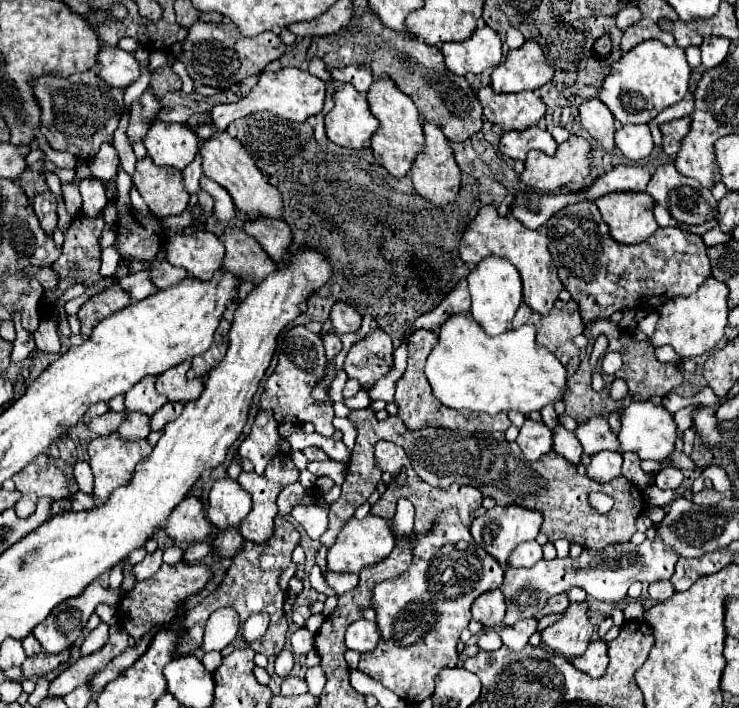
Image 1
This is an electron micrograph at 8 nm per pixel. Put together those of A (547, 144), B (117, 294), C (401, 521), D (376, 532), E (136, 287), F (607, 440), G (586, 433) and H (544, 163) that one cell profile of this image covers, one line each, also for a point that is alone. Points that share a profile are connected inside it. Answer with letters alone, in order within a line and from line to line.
A
B
C
D
E
F G
H

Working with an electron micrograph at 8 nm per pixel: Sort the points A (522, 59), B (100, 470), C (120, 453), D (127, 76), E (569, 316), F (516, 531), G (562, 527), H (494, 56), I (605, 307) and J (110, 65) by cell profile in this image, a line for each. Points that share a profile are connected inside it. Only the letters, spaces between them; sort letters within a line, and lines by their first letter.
A
B C
D J
E
F
G
H
I

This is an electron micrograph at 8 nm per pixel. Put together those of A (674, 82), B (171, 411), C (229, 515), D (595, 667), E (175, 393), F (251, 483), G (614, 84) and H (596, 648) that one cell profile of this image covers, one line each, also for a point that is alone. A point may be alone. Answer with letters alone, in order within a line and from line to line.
A G
B
C
D H
E
F

